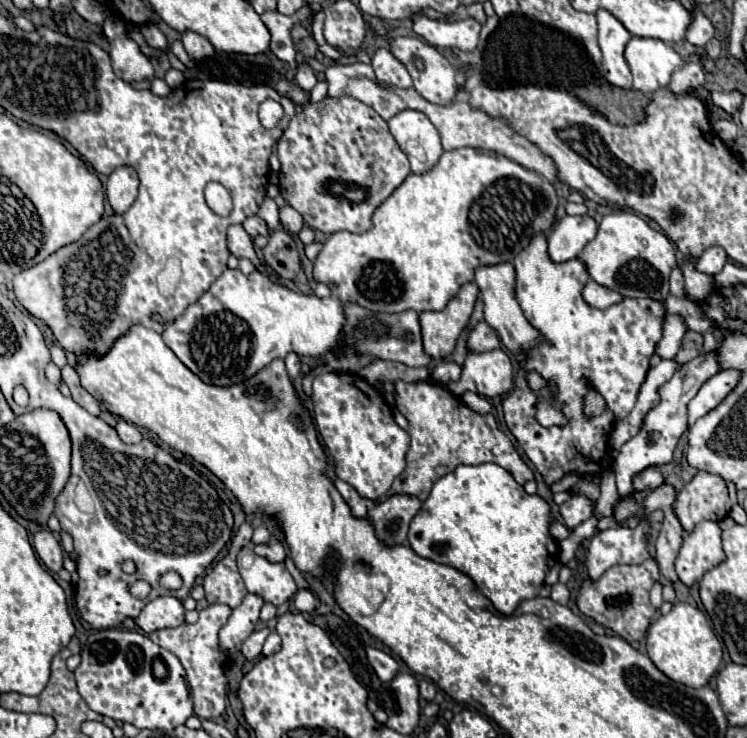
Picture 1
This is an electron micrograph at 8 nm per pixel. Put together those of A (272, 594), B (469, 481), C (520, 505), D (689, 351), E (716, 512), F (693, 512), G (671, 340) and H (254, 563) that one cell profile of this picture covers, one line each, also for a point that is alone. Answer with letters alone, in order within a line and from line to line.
A H
B C
D
E F
G

